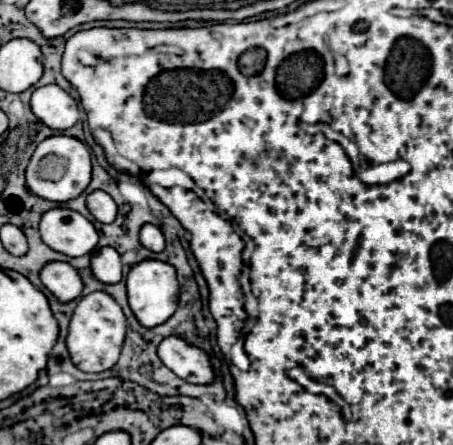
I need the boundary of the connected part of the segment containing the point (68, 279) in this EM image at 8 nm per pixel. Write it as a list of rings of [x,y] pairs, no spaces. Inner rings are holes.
[[[49,262],[41,270],[41,282],[63,304],[79,298],[83,290],[83,282],[77,270],[73,270],[73,266],[65,262]]]

